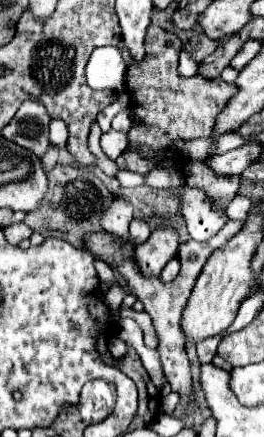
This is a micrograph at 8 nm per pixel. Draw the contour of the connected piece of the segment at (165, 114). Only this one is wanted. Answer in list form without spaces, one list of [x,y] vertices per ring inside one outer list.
[[[150,25],[146,35],[146,59],[142,61],[142,65],[132,65],[126,75],[126,91],[130,95],[130,109],[134,113],[130,139],[146,143],[156,151],[168,151],[170,145],[178,139],[186,141],[194,137],[210,137],[218,113],[224,109],[226,101],[236,93],[234,85],[222,81],[220,77],[180,77],[179,55],[178,37],[170,31]]]

